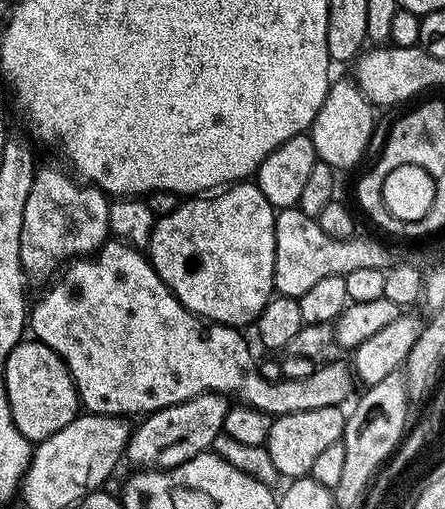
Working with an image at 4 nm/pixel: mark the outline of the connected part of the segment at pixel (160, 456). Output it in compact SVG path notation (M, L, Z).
M201 394L192 400L154 410L139 421L142 422L139 426L131 429L125 461L130 461L138 470L171 470L198 454L207 453L216 436L222 433L224 416L230 408L231 403L221 394Z

